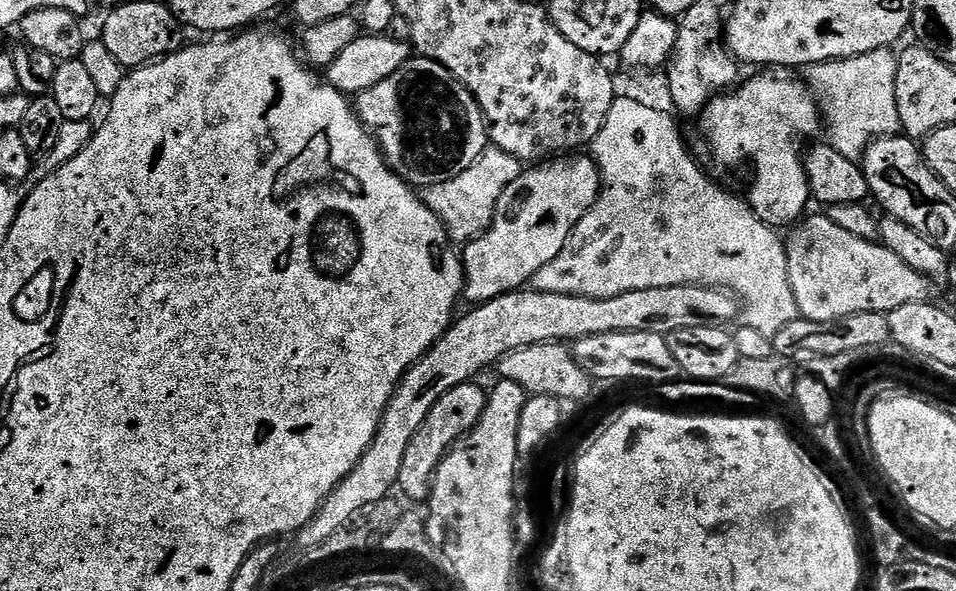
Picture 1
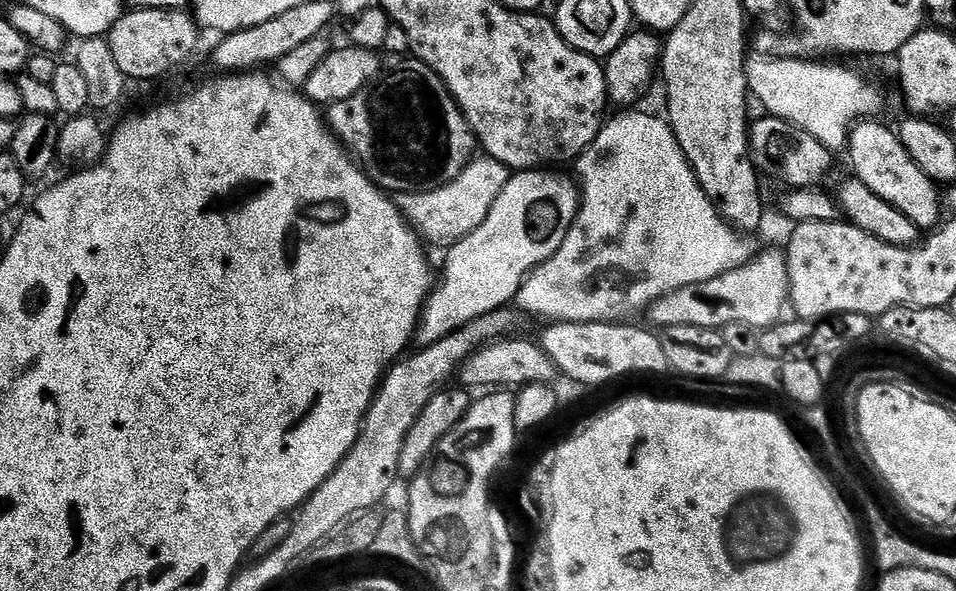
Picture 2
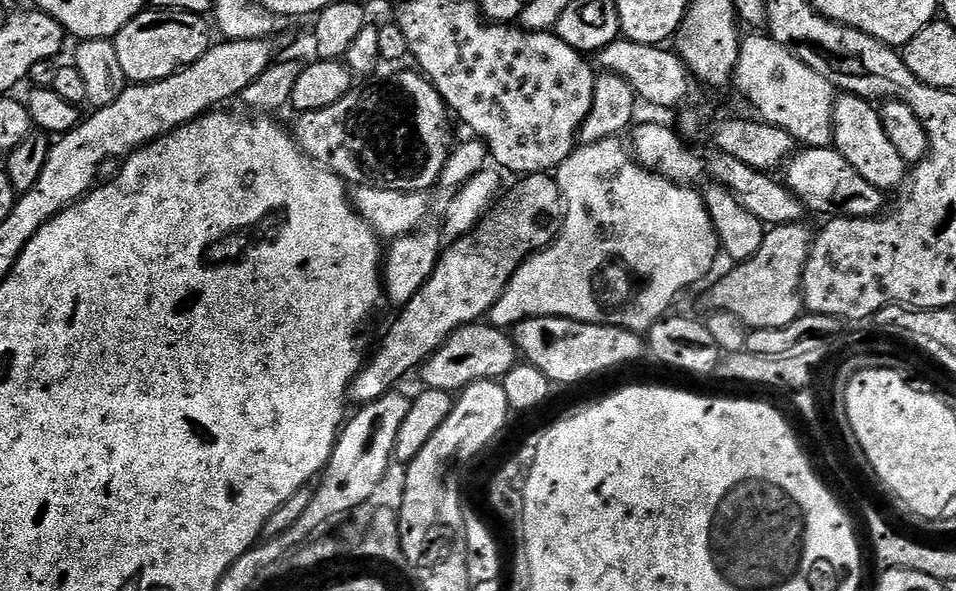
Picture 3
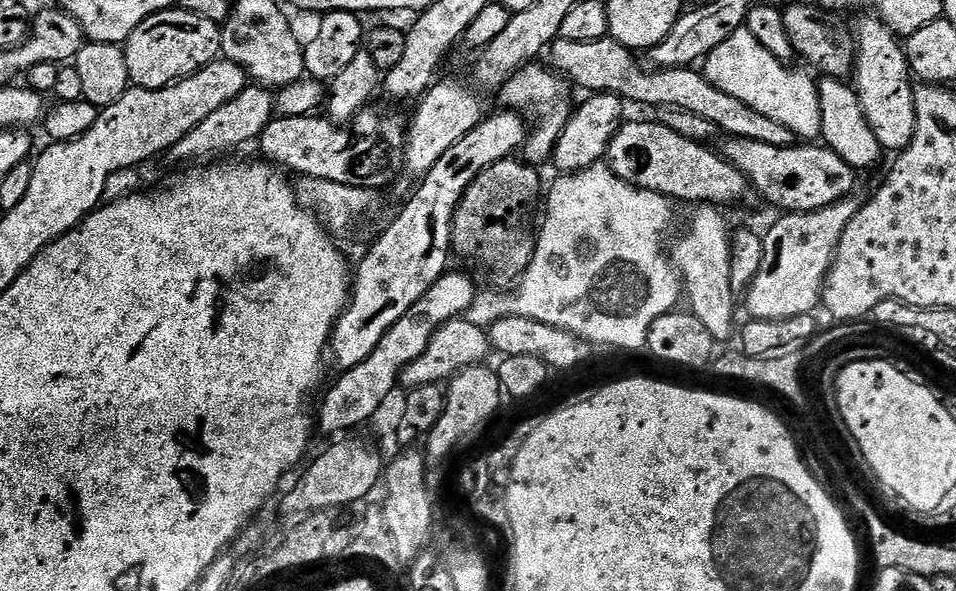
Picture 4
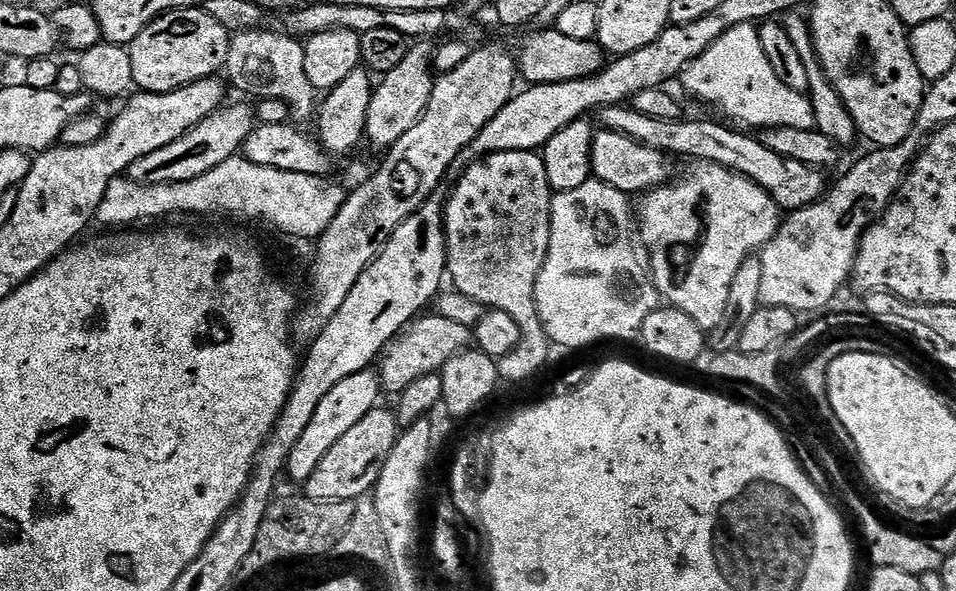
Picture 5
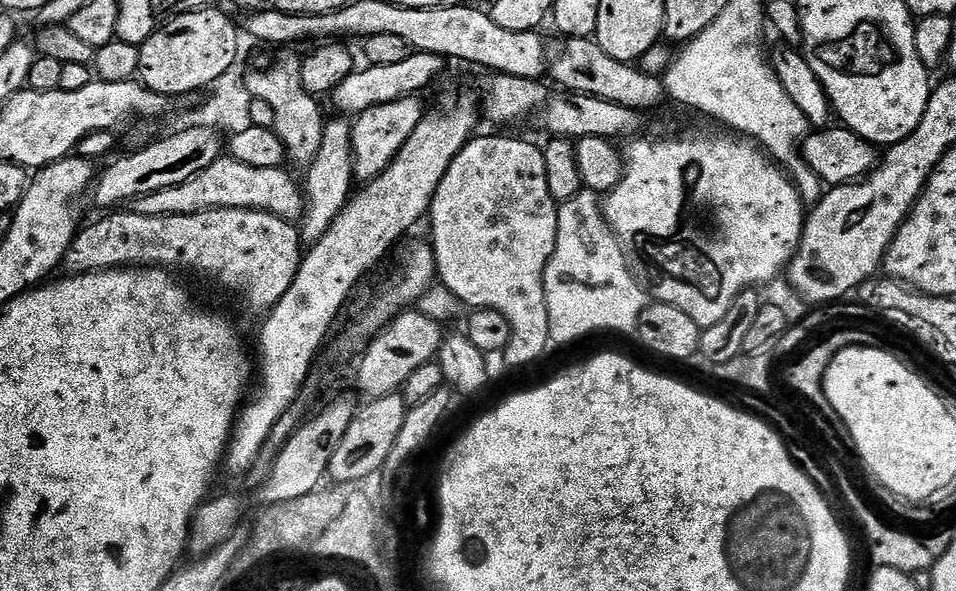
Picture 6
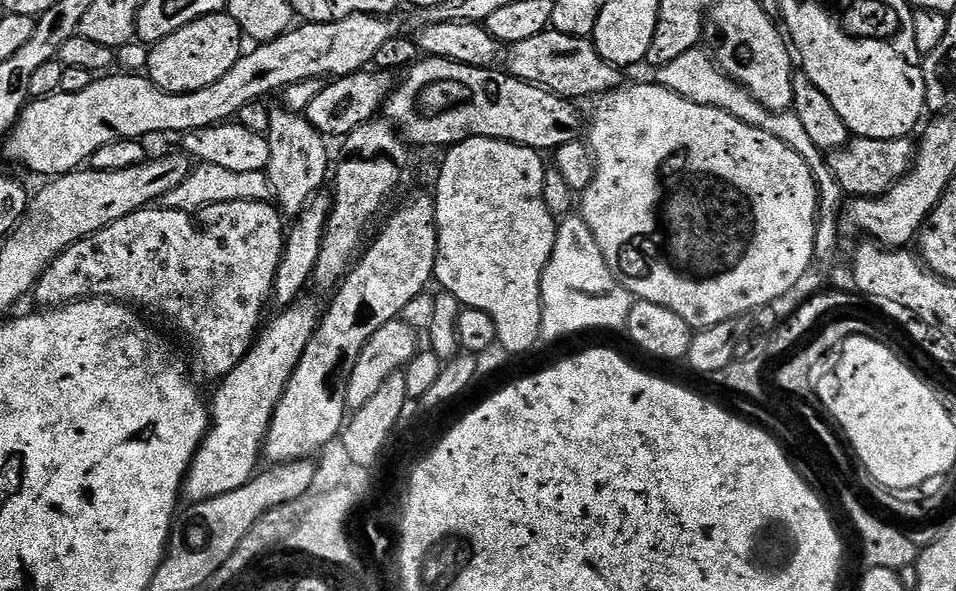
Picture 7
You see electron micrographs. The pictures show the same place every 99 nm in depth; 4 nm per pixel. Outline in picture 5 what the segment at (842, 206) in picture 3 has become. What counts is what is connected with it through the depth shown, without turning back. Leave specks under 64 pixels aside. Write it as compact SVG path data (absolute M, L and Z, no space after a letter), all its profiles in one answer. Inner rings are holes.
M615 104L609 108L601 108L599 127L601 129L626 134L626 138L634 138L634 142L642 142L652 150L667 152L673 158L693 156L693 161L705 160L711 164L721 164L731 172L750 178L758 186L762 186L774 198L776 205L785 213L797 212L800 208L810 206L819 200L826 191L825 173L814 166L806 166L806 162L794 162L794 158L782 158L774 154L755 135L747 131L735 132L727 123L719 124L716 120L663 120L650 118L647 114L638 114L631 106Z

